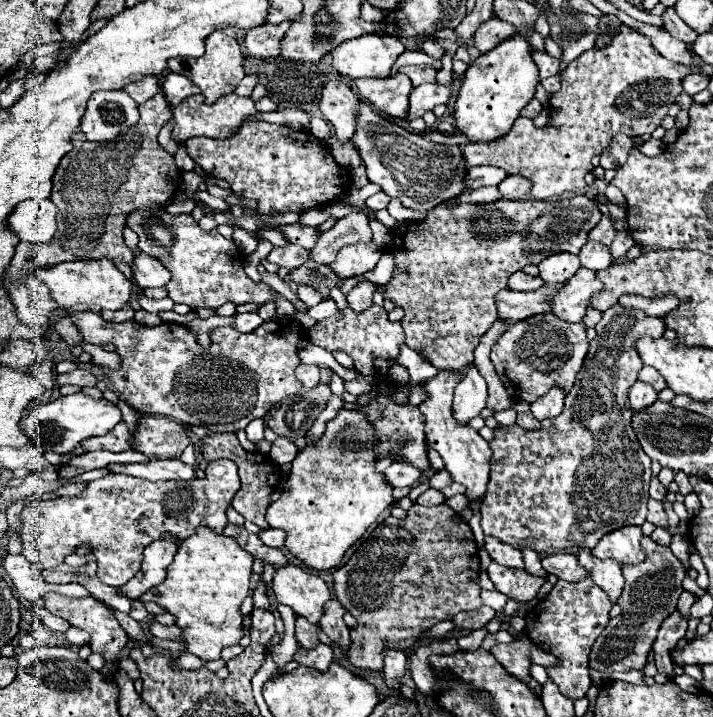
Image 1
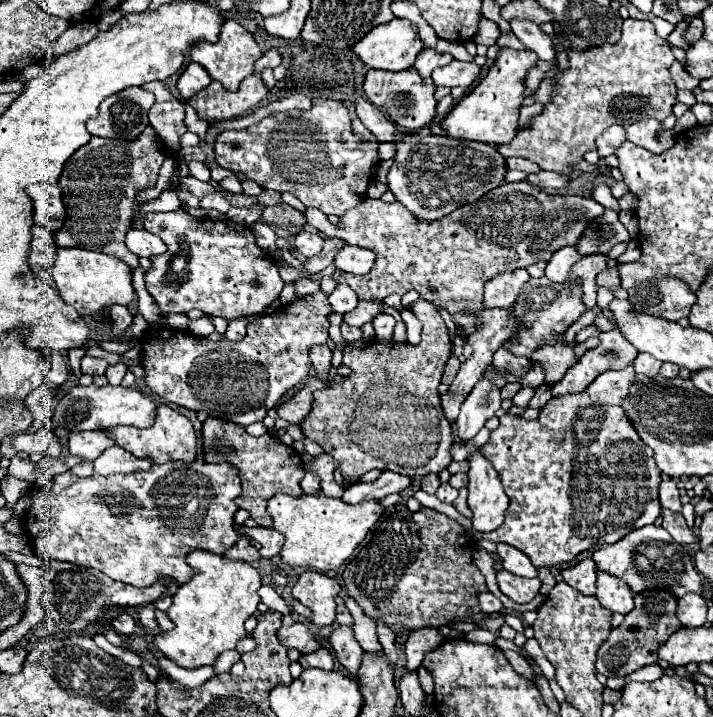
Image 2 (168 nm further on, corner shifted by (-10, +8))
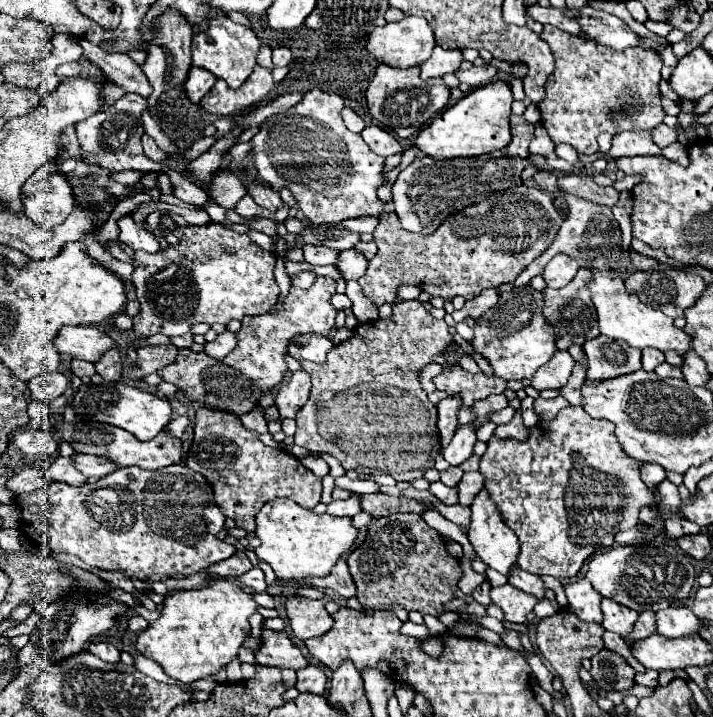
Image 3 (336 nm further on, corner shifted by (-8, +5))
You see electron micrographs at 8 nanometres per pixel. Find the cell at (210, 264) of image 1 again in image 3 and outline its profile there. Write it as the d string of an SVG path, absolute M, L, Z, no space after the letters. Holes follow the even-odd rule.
M204 225L204 227L180 227L184 239L178 247L168 247L166 251L147 253L136 251L133 255L134 273L132 285L136 289L136 299L140 303L138 315L132 317L134 333L138 337L152 337L156 333L162 335L184 335L196 323L222 323L226 325L232 319L242 319L244 315L260 315L268 313L270 307L278 301L278 285L274 279L274 263L276 255L272 251L264 251L256 245L248 235L234 233L224 225Z

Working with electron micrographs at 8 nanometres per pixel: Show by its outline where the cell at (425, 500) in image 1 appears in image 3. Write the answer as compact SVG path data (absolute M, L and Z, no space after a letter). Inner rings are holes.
M438 481L438 483L432 483L432 485L430 485L430 491L432 491L442 503L446 503L446 505L456 505L456 503L458 503L458 489L456 489L456 487L450 489L450 487L446 487L446 485L442 485L442 483Z

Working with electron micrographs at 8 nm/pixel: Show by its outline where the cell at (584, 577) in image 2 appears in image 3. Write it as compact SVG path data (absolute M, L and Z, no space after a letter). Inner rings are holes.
M586 577L566 585L564 589L566 589L570 609L578 619L586 623L602 623L602 609L600 609L602 597L598 595L598 591L594 591L594 587Z

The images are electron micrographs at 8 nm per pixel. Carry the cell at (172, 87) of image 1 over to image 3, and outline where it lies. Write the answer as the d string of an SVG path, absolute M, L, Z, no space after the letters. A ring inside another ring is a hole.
M192 67L186 79L186 95L192 103L200 103L200 99L214 87L216 77L210 75L206 69Z

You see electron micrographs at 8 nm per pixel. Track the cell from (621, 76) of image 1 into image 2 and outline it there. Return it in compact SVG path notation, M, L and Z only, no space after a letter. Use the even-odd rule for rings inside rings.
M624 20L622 36L616 44L592 46L588 48L588 52L570 50L568 40L564 42L564 46L570 56L570 68L558 76L556 90L552 92L552 102L544 106L544 112L540 116L530 118L528 126L524 130L518 130L518 136L510 144L496 146L496 150L502 156L522 156L530 162L536 162L542 170L560 172L560 176L572 178L576 174L572 166L580 164L586 152L596 150L596 136L600 136L614 124L630 126L642 118L664 120L672 114L672 106L678 102L678 88L670 76L670 66L676 60L672 54L672 46L654 32L654 24L648 20Z

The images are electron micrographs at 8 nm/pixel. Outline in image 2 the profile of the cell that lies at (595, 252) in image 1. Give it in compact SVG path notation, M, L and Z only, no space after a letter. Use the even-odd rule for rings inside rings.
M582 256L578 264L572 268L568 280L578 278L582 282L582 292L584 292L584 304L586 308L596 306L596 274L606 266L608 256Z

